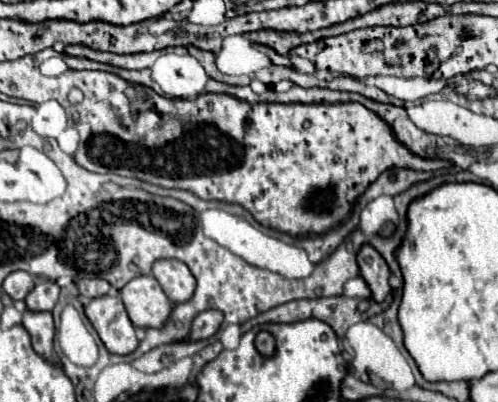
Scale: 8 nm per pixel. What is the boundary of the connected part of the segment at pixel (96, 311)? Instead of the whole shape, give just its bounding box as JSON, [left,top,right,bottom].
[85,295,139,355]

